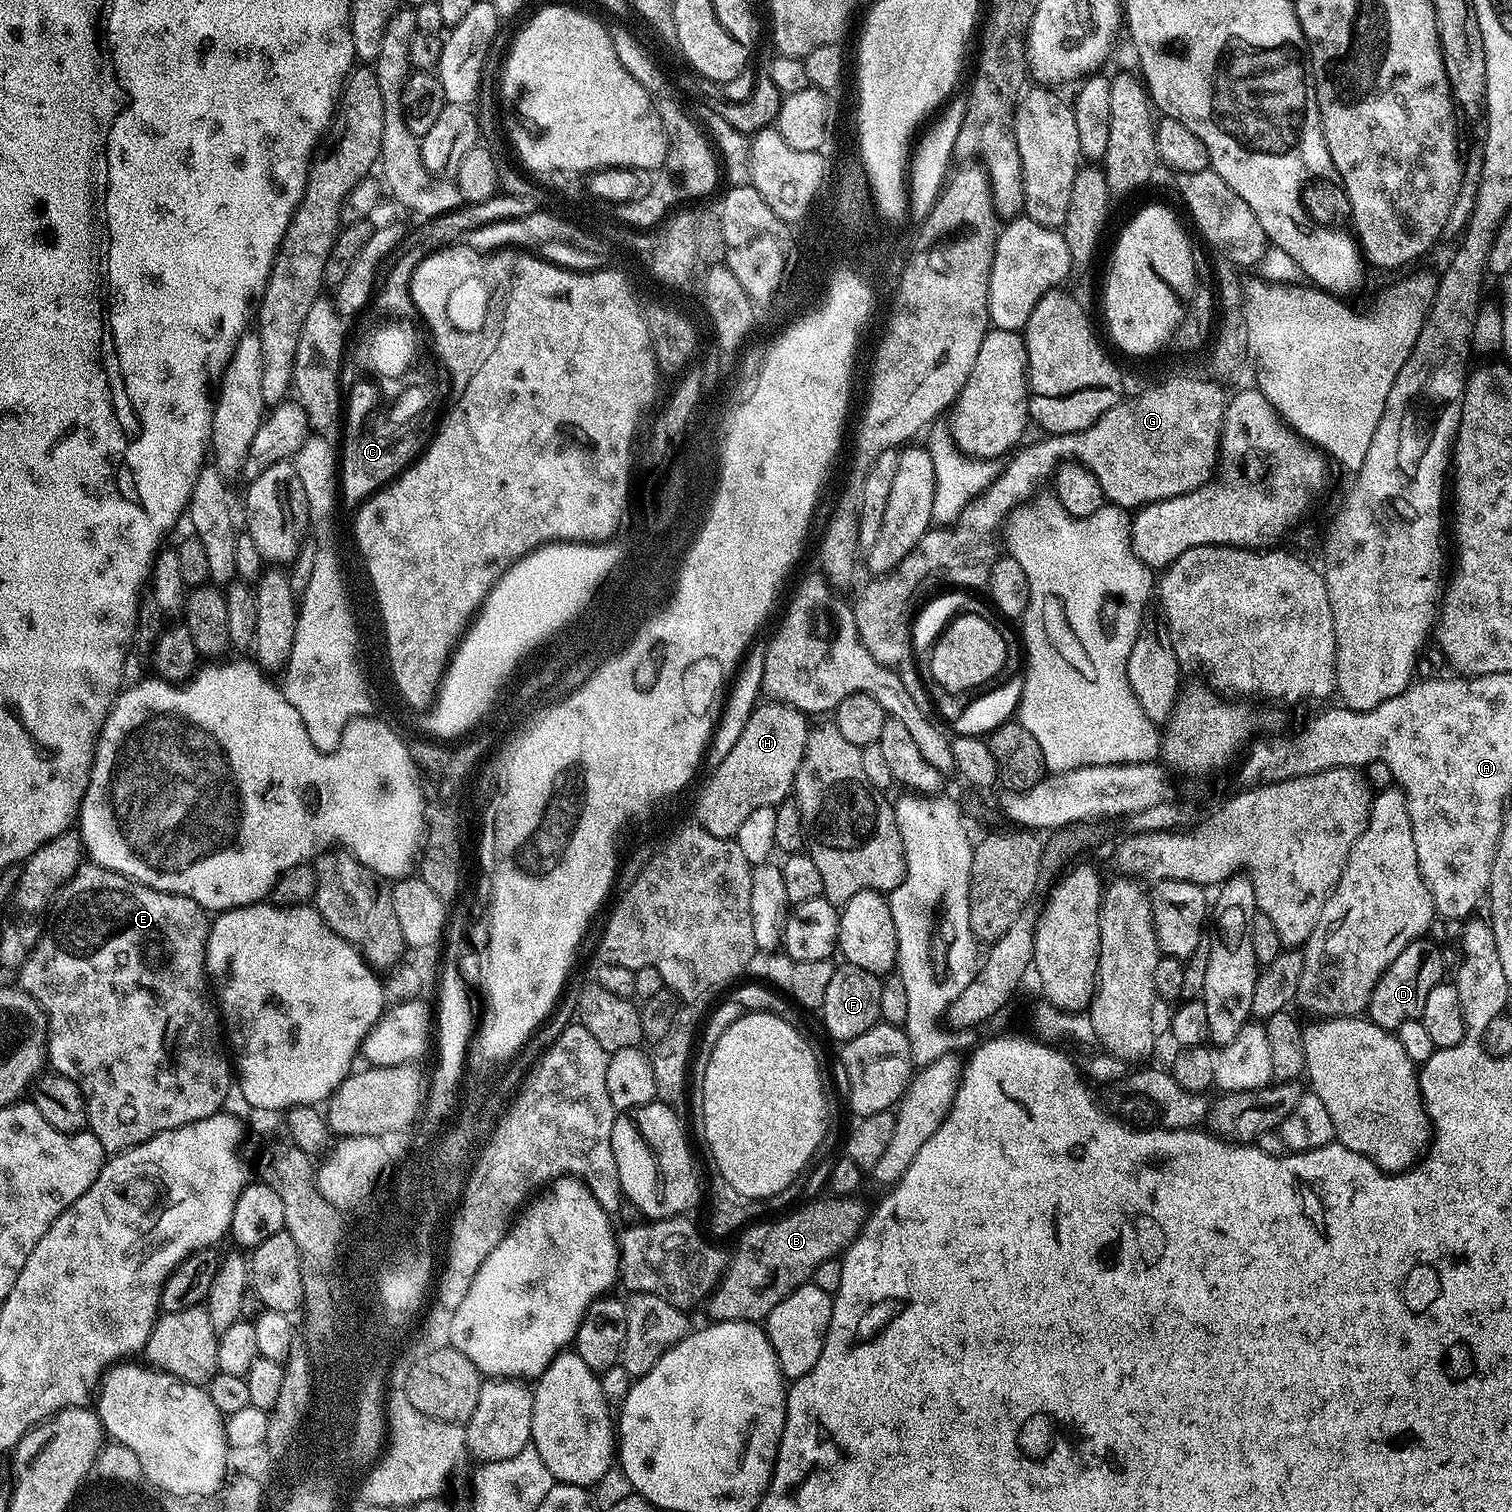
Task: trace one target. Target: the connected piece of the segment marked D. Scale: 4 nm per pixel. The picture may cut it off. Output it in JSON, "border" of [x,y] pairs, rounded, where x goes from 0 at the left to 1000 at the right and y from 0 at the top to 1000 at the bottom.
{"border":[[[944,621],[933,622],[930,628],[927,628],[927,631],[925,631],[925,634],[919,636],[906,657],[903,667],[904,674],[919,681],[927,679],[927,676],[939,674],[943,665],[943,657],[946,657],[946,655],[948,655],[948,652],[951,652],[956,647],[955,632],[952,630],[952,626]]]}

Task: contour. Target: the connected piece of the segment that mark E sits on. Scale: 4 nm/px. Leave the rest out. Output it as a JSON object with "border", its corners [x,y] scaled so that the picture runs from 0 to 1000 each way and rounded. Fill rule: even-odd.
{"border":[[[56,570],[37,591],[33,599],[33,610],[30,613],[26,622],[24,624],[17,636],[12,641],[12,653],[16,655],[17,659],[22,659],[32,671],[31,703],[34,706],[35,704],[37,706],[35,707],[39,711],[46,713],[54,721],[57,729],[58,746],[63,751],[65,755],[67,755],[69,763],[83,762],[84,759],[91,758],[100,751],[104,751],[105,749],[115,747],[118,745],[123,745],[134,739],[139,739],[148,732],[149,721],[155,716],[155,709],[152,706],[152,698],[147,687],[147,677],[139,661],[139,651],[136,647],[135,634],[138,613],[138,604],[132,601],[127,593],[105,590],[99,586],[92,585],[91,582],[87,582],[80,577],[73,577],[60,570]]]}

